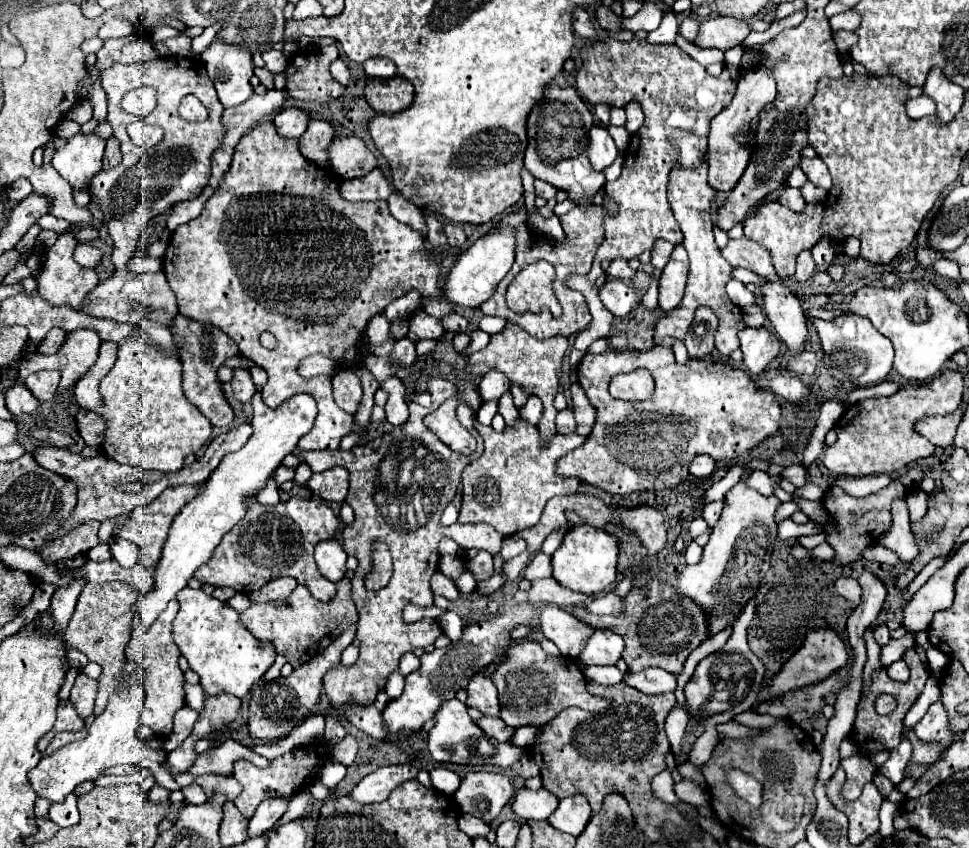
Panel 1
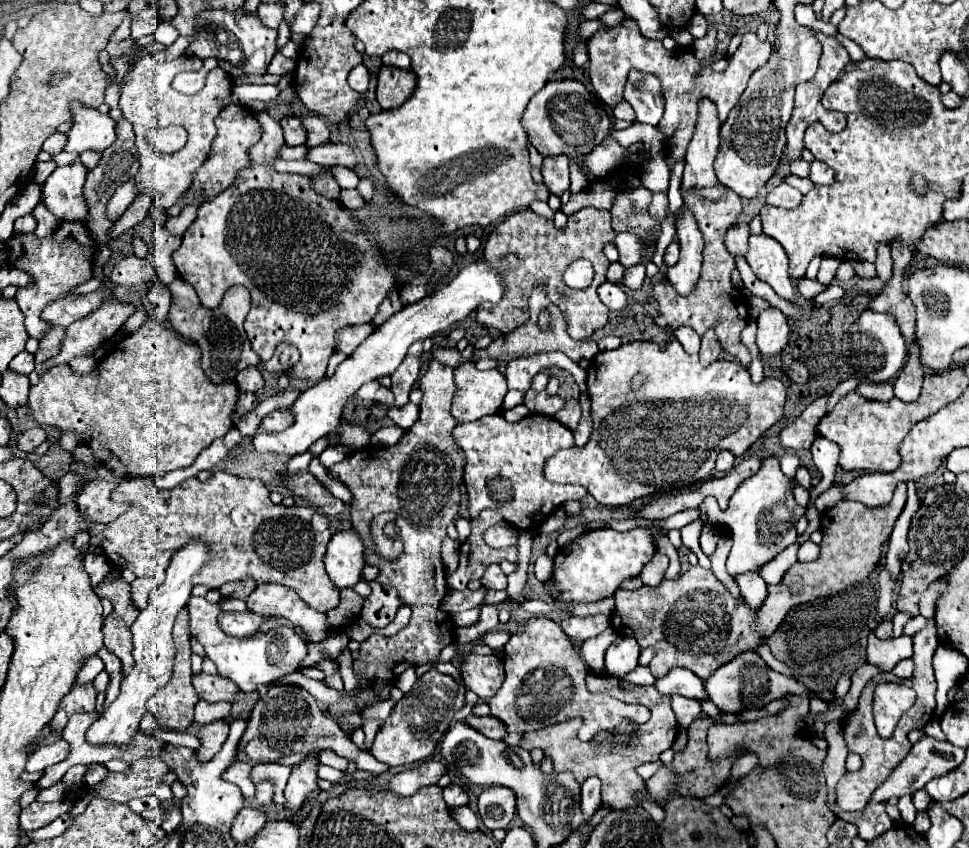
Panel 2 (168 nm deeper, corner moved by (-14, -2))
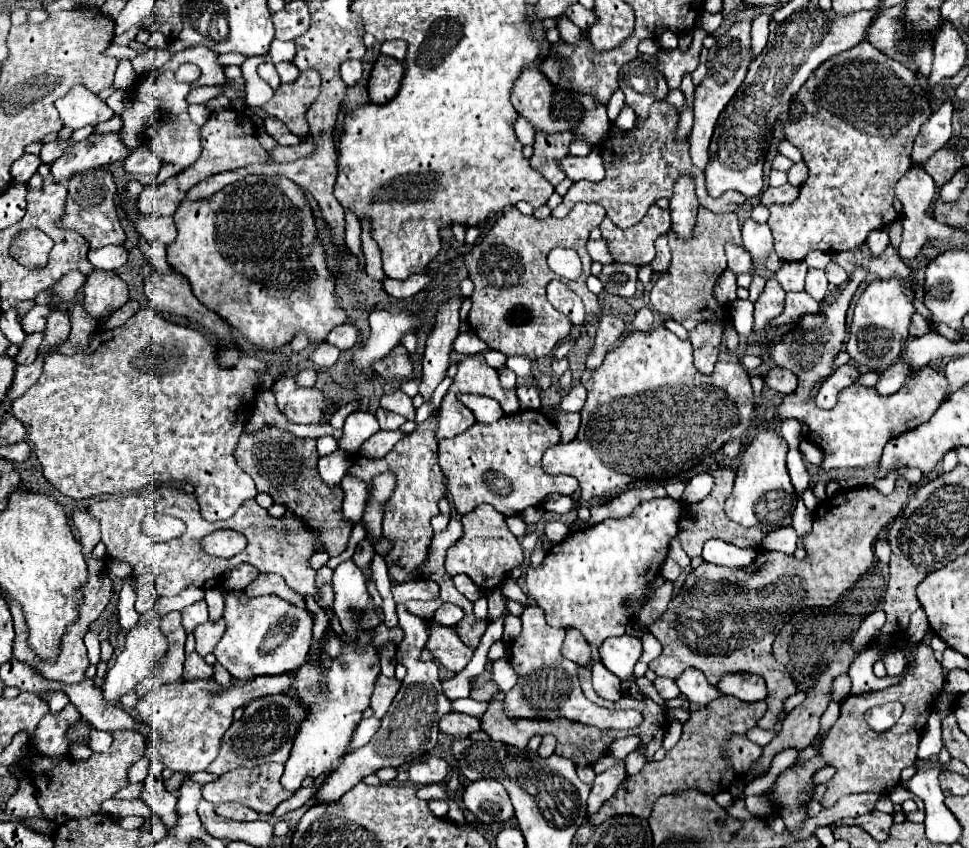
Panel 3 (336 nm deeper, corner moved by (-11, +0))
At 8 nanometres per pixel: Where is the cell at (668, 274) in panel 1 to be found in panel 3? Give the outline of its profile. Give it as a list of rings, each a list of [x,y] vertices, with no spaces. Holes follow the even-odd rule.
[[[681,176],[673,188],[673,198],[669,204],[671,210],[671,230],[679,240],[691,240],[695,218],[697,218],[697,196],[695,186],[689,176]]]

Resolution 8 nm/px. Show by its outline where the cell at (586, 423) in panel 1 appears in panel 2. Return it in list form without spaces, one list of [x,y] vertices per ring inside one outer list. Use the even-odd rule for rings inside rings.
[[[582,392],[582,396],[580,396],[580,406],[582,406],[582,416],[580,416],[580,422],[578,422],[576,430],[572,430],[572,434],[574,434],[574,444],[576,444],[576,446],[584,446],[584,444],[588,442],[590,430],[592,430],[588,392]]]

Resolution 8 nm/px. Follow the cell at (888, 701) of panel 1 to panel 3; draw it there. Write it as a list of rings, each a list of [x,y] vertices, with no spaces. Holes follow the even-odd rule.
[[[887,702],[883,706],[875,706],[875,708],[867,710],[865,720],[875,732],[883,732],[889,726],[893,726],[901,714],[903,714],[903,706],[899,702]]]

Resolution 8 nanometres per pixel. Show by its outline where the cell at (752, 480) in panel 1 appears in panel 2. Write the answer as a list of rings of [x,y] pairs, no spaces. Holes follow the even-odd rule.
[[[890,382],[884,384],[860,384],[860,388],[856,390],[858,394],[862,394],[868,400],[890,400],[894,398],[894,388]]]

